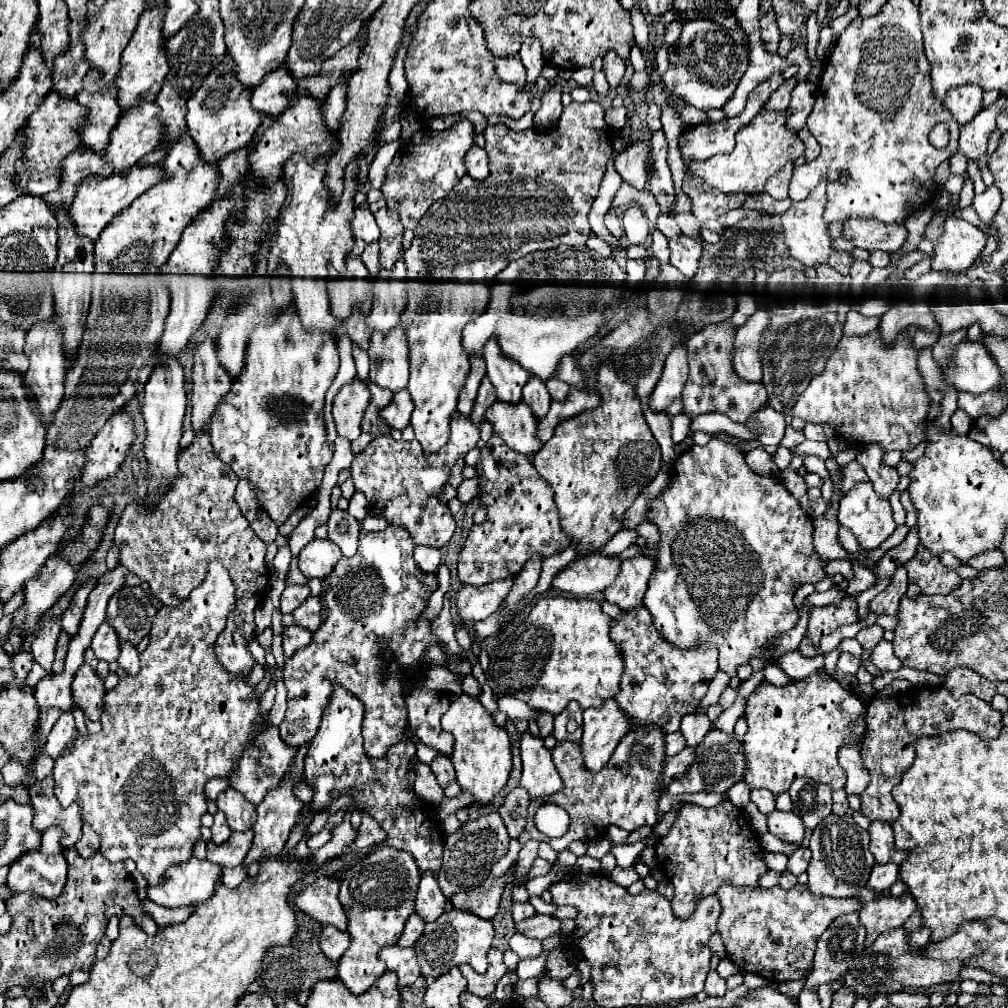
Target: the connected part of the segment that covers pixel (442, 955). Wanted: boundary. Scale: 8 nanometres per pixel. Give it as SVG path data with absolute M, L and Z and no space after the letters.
M452 910L444 912L436 922L426 924L422 936L416 940L416 956L424 978L438 978L440 974L446 974L452 966L470 964L476 972L484 974L488 970L488 958L486 952L492 946L494 938L494 926L490 920L482 920L474 914Z

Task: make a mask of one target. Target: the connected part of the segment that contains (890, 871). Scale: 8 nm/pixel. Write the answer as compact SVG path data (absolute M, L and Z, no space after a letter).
M874 864L872 874L870 874L866 886L868 886L870 890L880 890L880 892L884 892L884 890L888 890L896 880L898 880L898 864L884 864L884 866Z

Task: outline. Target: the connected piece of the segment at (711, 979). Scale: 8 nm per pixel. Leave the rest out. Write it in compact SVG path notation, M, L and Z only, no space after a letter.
M710 970L704 990L708 996L724 996L726 994L726 980L722 980L716 970Z

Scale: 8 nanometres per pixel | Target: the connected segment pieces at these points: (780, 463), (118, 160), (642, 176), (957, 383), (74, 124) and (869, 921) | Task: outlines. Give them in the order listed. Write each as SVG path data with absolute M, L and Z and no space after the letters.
M778 446L778 450L776 450L776 454L772 456L772 460L776 462L776 466L778 466L780 470L786 470L786 468L790 466L790 460L792 460L792 452L790 452L788 448L782 448L782 446Z
M142 102L140 106L124 112L120 116L118 126L112 130L110 134L110 144L106 148L106 160L112 164L112 172L114 174L122 174L128 172L140 158L144 158L146 154L150 154L152 150L156 150L162 142L162 134L164 128L160 124L160 120L156 118L160 112L160 108L156 106L156 102Z
M638 140L628 150L616 156L616 172L632 188L644 190L648 180L648 168L646 168L648 162L650 162L650 148L646 146L646 142Z
M960 342L954 360L944 368L944 380L950 388L958 392L984 394L994 390L1002 376L996 362L990 358L980 342Z
M54 90L48 92L44 102L38 106L34 114L30 114L24 134L24 156L20 162L16 162L14 182L22 188L24 194L30 196L44 196L52 190L58 190L60 186L60 162L80 146L78 140L78 126L84 124L86 108L80 106L74 98L62 98Z
M904 894L900 898L882 896L878 900L866 902L858 912L860 924L866 928L864 946L870 946L884 930L900 928L916 908L918 906L916 906L914 898L908 894Z

